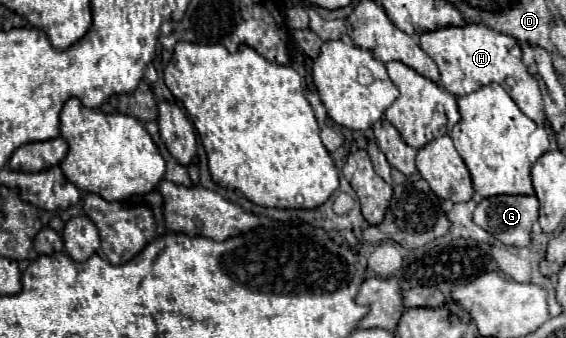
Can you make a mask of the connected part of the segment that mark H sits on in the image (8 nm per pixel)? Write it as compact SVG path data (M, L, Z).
M470 24L464 28L440 28L434 32L426 32L420 36L420 48L438 64L442 86L454 94L464 96L480 90L482 86L488 86L492 82L504 86L508 90L510 98L518 104L518 108L538 122L540 126L546 126L546 114L544 114L544 100L540 94L540 86L532 74L528 74L528 68L522 62L522 50L518 42L512 36L498 34L484 24Z

